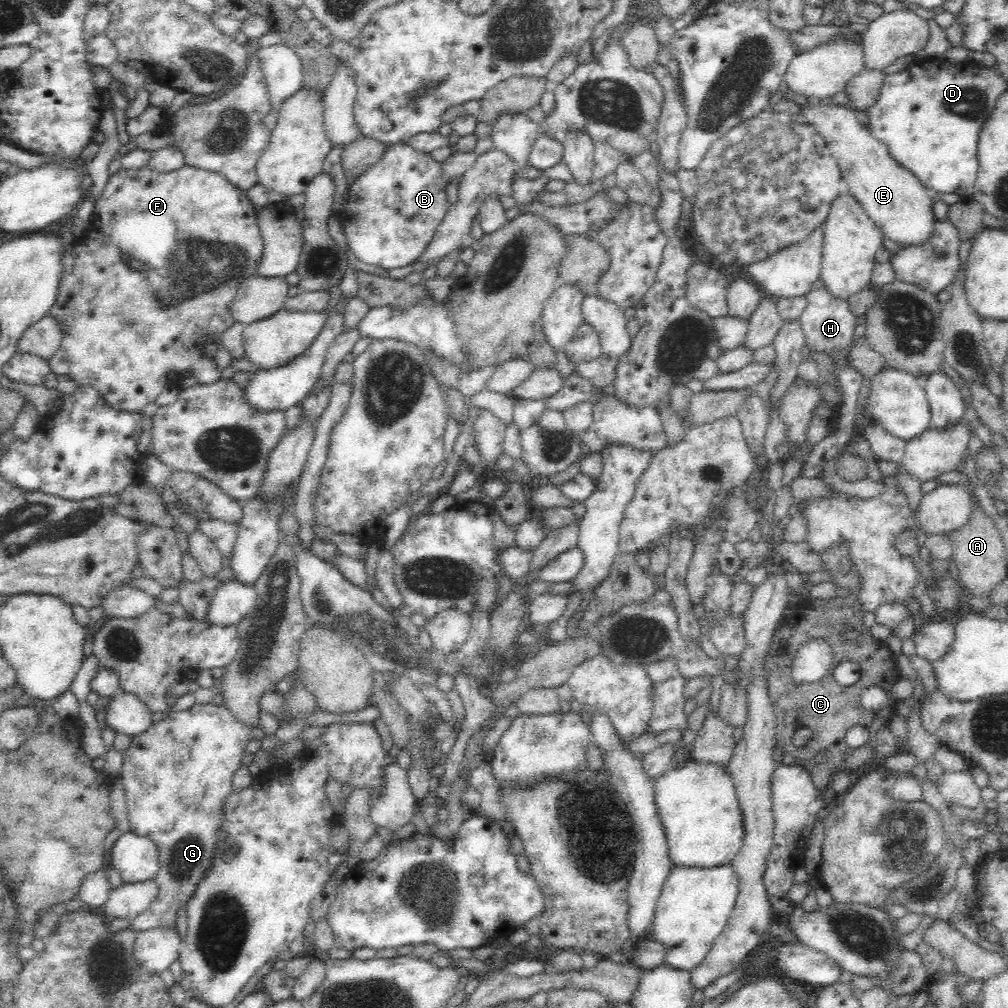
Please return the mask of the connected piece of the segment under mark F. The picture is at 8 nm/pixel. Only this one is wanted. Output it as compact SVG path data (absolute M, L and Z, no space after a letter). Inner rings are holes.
M186 165L170 172L156 172L145 166L130 170L121 168L110 175L103 193L96 198L95 210L89 224L86 224L87 234L83 234L72 242L61 254L61 275L55 294L55 303L50 308L49 316L52 316L58 323L58 327L62 330L63 340L55 356L49 359L52 373L58 377L70 378L78 386L90 385L96 388L112 407L132 409L138 412L141 412L147 404L154 402L164 390L168 390L168 386L179 373L191 371L192 377L200 384L212 384L220 380L221 369L217 368L214 358L205 355L203 350L206 344L219 341L222 334L234 324L229 302L235 297L241 280L255 274L263 249L256 208L245 196L244 189L230 184L230 181L219 172ZM140 232L146 232L146 240L157 240L158 244L162 244L162 248L166 248L166 252L162 252L162 260L166 260L166 264L154 264L154 259L148 259L148 264L127 262L127 251L124 246L130 244L130 236L140 236Z

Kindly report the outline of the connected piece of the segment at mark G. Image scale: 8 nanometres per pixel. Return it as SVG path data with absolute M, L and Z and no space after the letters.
M194 703L192 708L188 708L188 710L173 710L166 718L162 718L162 720L152 723L144 732L132 736L130 747L122 752L121 758L123 759L123 766L120 771L120 776L124 785L126 815L128 815L130 831L139 836L150 838L156 844L159 852L159 872L153 879L155 886L157 886L157 895L144 912L141 912L138 916L133 918L130 922L130 930L140 932L158 928L170 929L173 928L172 926L175 927L180 908L187 906L188 900L192 899L192 896L194 896L196 890L198 890L198 886L200 886L200 883L202 883L208 875L208 870L214 868L214 860L218 854L218 849L223 846L223 836L221 836L221 832L224 832L224 823L226 821L226 818L224 818L225 810L223 809L226 807L228 798L235 792L234 786L232 786L232 776L234 776L234 772L242 766L241 762L245 755L244 747L250 738L252 738L250 735L250 730L252 730L252 728L252 725L240 722L240 720L232 714L232 711L228 710L224 705Z

